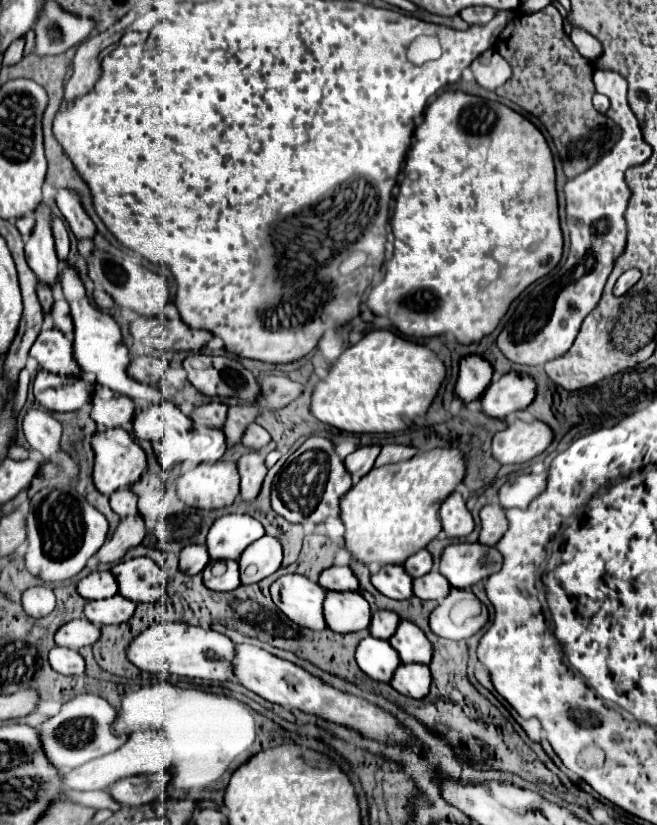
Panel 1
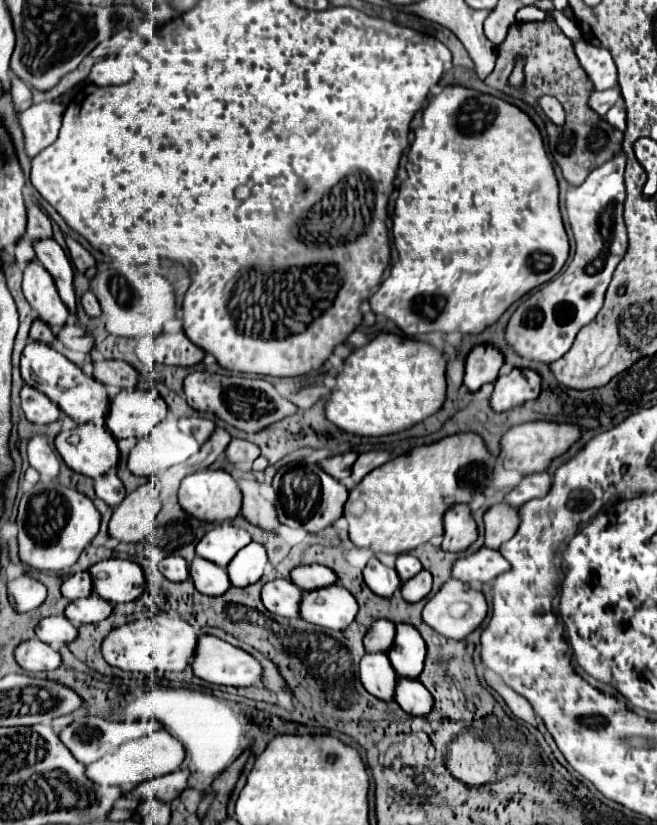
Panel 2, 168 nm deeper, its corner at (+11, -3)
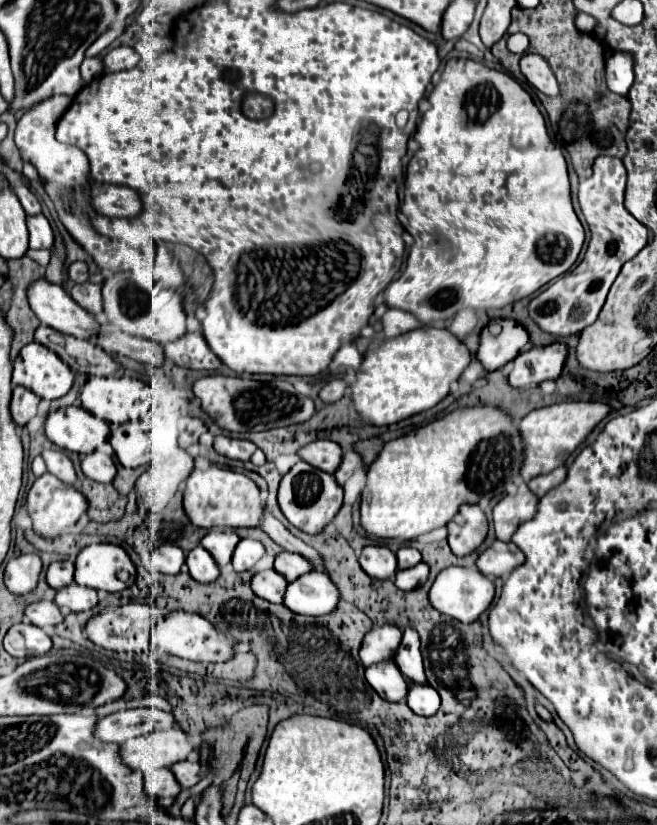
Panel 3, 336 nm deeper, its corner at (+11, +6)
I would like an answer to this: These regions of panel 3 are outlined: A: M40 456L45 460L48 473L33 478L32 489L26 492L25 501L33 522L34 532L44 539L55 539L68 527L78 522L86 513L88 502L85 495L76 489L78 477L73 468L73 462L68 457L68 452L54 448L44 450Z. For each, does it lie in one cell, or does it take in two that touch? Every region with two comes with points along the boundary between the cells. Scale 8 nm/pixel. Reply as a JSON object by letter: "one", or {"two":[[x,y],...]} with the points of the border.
{"A":{"two":[[48,473],[52,473],[60,481],[76,487]]}}

